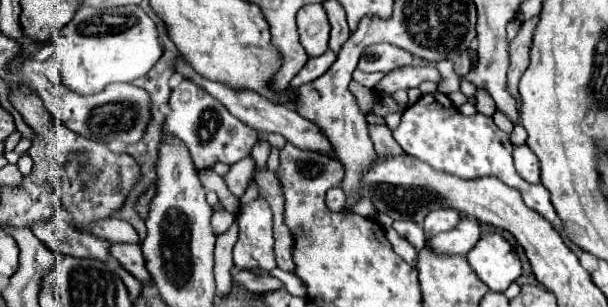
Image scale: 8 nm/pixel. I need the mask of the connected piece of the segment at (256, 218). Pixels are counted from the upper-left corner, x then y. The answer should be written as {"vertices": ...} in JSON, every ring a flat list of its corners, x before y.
{"vertices":[[256,199,244,207,238,219,240,237,234,245,234,267,238,269,262,269,276,267,274,261,274,237,272,237,272,213,264,199]]}

